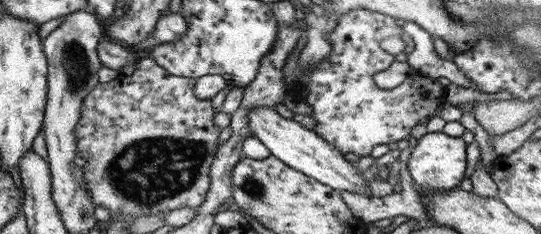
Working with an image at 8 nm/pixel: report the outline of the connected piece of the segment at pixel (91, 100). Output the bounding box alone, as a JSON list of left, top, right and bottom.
[73,57,221,216]

